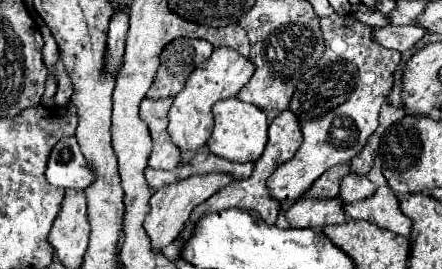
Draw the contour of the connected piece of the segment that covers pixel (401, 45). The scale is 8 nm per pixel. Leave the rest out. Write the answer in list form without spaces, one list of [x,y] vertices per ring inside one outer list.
[[[393,25],[373,27],[373,41],[377,41],[383,47],[395,49],[399,53],[411,49],[423,35],[425,35],[425,29],[417,29],[415,25],[409,25],[409,27],[393,27]]]

